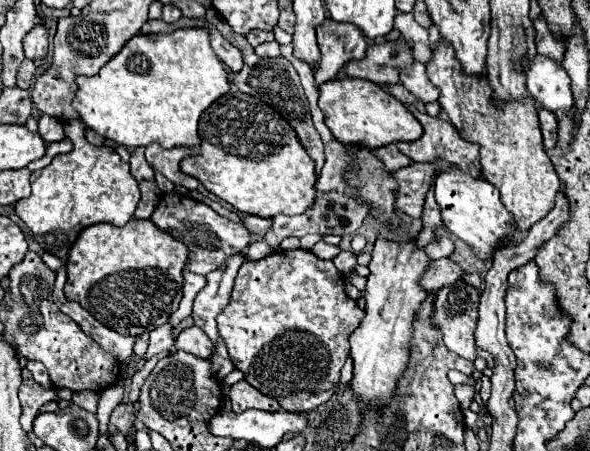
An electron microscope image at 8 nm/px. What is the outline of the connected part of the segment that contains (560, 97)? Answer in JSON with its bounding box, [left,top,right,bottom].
[523,54,571,112]

